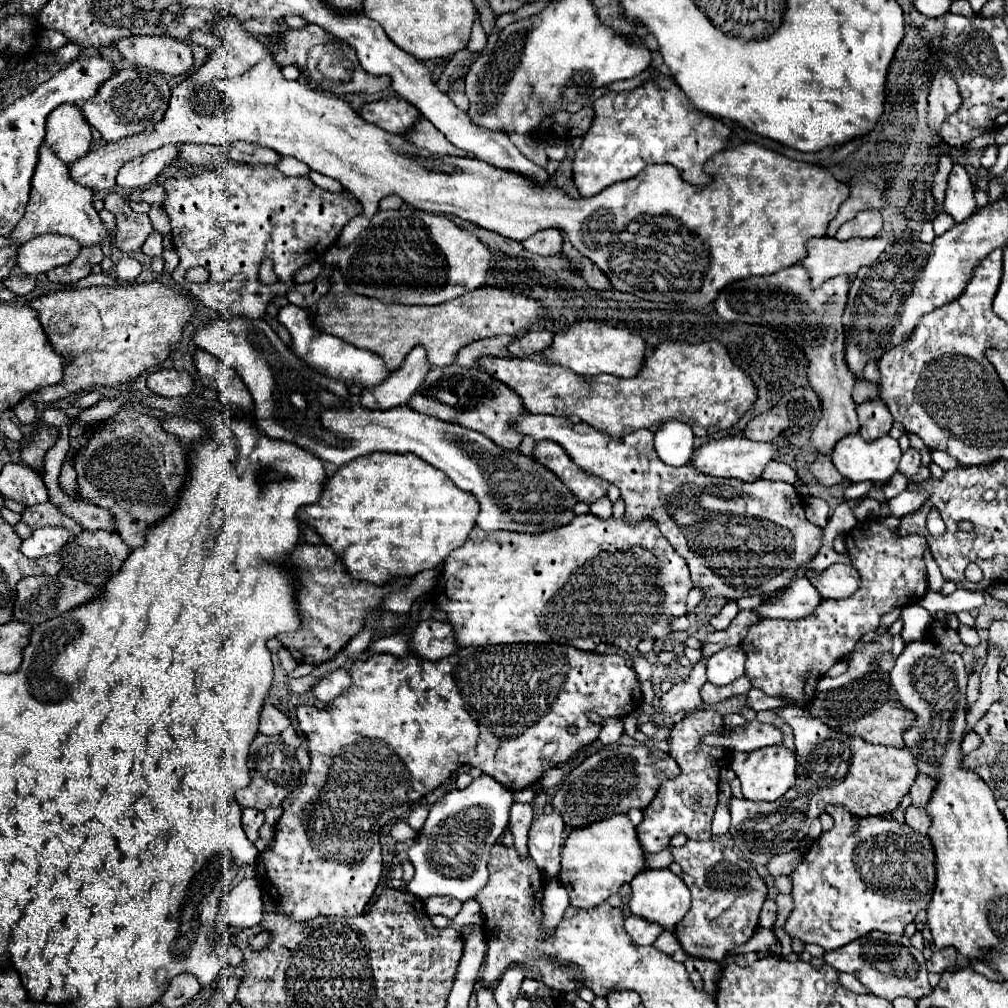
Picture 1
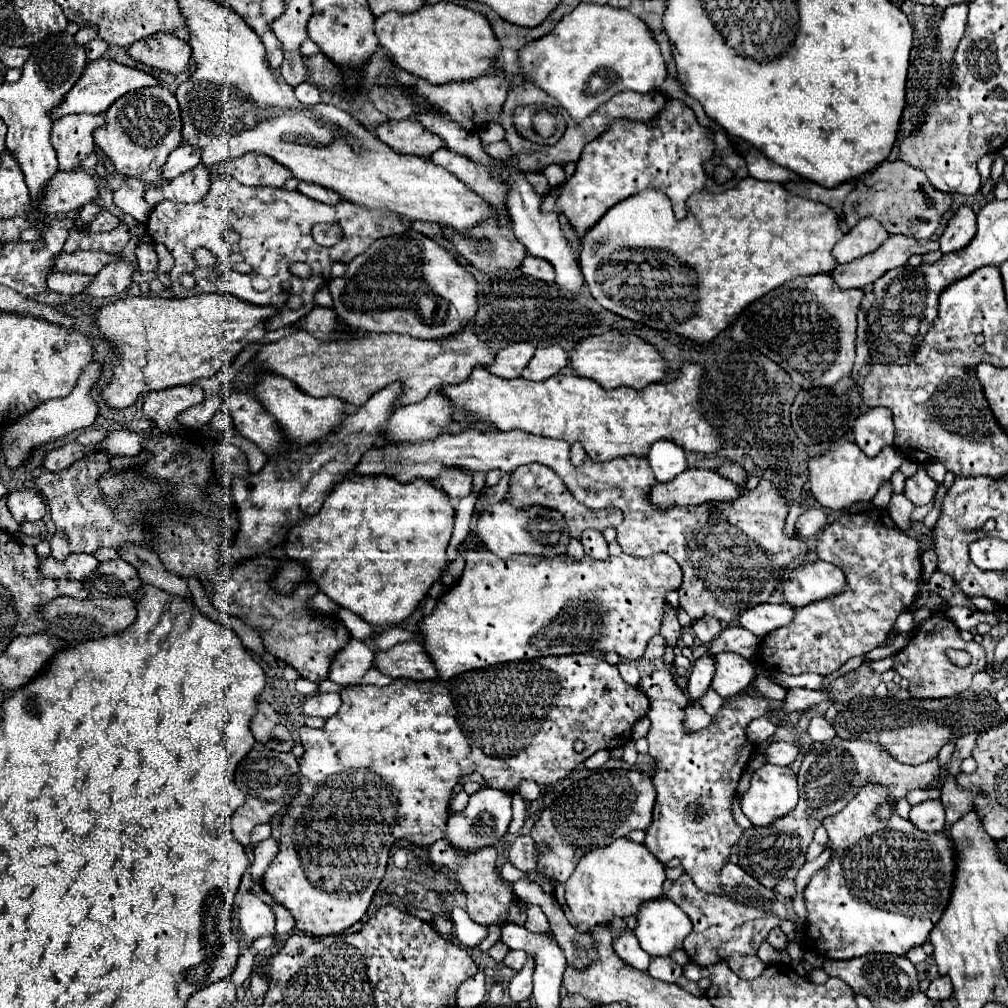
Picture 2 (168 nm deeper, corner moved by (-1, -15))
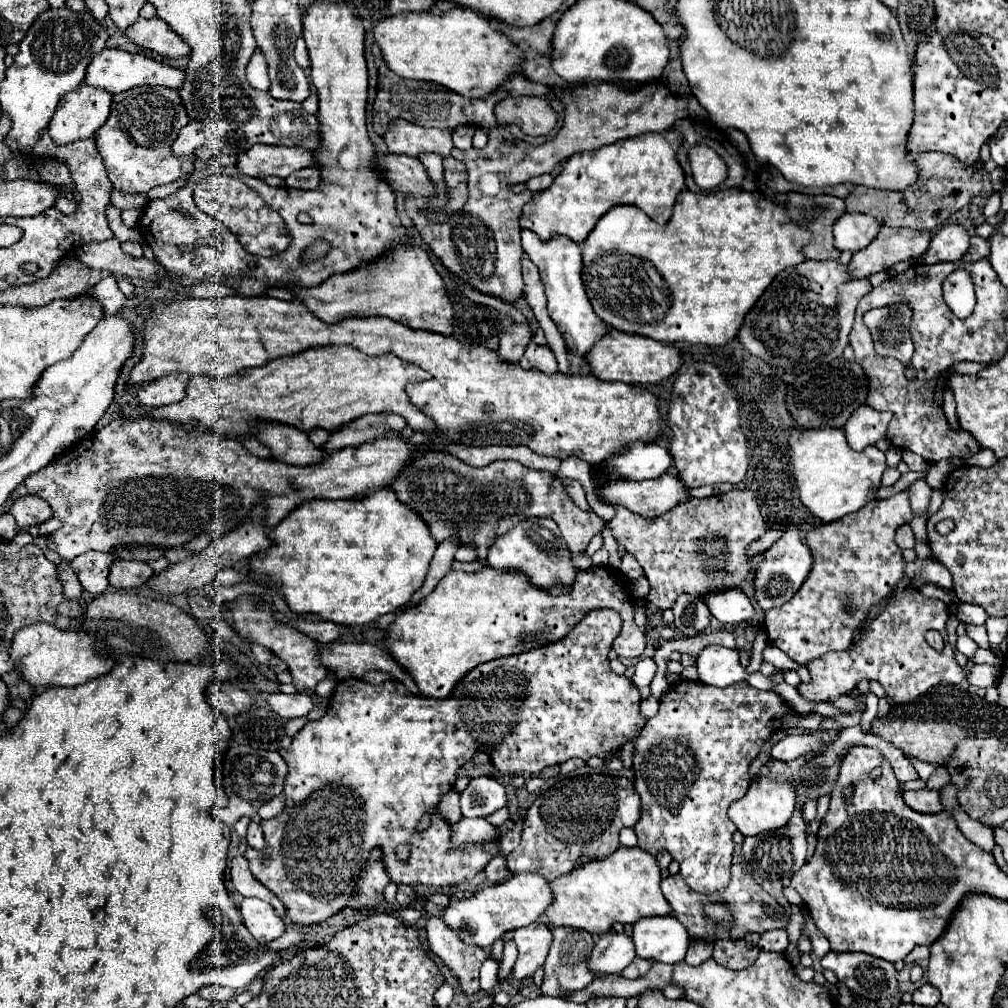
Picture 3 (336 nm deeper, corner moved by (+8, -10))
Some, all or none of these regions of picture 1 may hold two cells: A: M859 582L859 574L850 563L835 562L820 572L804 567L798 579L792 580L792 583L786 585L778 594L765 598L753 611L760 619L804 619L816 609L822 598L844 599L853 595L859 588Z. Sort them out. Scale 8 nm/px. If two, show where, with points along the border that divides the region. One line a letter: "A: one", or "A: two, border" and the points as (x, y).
A: two, border (801, 574), (810, 582), (821, 598)

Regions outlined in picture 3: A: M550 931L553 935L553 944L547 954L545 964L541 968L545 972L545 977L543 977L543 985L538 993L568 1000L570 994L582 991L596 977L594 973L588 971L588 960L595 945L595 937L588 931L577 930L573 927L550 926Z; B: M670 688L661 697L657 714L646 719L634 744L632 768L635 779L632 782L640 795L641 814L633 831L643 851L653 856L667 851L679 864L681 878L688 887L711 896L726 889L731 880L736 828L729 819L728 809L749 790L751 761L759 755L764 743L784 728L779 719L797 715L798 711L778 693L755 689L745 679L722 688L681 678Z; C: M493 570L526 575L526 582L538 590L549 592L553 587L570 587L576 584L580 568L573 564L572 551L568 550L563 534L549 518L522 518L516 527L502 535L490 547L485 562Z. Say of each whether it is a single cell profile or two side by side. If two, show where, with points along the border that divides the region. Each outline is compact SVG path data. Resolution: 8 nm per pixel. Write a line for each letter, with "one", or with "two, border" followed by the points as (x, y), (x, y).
A: one
B: one
C: one

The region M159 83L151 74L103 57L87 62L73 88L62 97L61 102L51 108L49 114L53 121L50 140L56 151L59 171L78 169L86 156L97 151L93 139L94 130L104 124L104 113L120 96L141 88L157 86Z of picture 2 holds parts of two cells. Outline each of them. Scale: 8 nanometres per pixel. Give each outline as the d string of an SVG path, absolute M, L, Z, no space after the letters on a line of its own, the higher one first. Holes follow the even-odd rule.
M101 57L99 60L94 60L94 62L87 62L87 66L84 67L84 71L79 76L78 81L62 97L61 102L55 105L54 108L51 108L49 116L52 121L55 121L67 114L102 114L120 96L141 88L157 86L159 83L159 80L151 76L151 74L146 74L146 72L141 70L124 66L118 62Z
M67 114L53 121L50 140L56 151L59 171L74 171L82 160L96 152L95 128L104 124L102 114Z

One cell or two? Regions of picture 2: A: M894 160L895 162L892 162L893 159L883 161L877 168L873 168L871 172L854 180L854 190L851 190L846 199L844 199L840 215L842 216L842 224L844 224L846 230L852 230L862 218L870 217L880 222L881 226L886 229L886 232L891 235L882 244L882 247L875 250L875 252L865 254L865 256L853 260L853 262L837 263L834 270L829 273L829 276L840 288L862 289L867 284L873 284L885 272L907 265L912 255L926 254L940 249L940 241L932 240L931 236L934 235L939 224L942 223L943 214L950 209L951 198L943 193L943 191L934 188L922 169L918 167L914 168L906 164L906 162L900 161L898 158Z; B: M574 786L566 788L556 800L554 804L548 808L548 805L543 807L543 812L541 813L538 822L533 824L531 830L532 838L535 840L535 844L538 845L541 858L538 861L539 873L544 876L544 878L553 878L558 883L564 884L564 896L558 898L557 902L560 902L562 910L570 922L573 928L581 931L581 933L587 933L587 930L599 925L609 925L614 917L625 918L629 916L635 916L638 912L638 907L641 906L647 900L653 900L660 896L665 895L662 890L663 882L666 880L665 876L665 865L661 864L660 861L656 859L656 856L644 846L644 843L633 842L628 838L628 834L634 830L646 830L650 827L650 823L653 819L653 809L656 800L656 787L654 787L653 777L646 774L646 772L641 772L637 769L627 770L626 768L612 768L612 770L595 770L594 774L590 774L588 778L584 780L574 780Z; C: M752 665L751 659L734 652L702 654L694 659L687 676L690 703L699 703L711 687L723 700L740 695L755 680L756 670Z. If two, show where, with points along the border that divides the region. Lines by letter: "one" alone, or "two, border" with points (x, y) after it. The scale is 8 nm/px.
A: two, border (891, 235), (902, 233), (919, 241), (930, 239)
B: two, border (627, 837), (616, 837), (608, 845), (588, 851), (575, 864), (571, 874), (562, 882)
C: two, border (716, 655), (715, 672), (710, 682), (711, 686)

